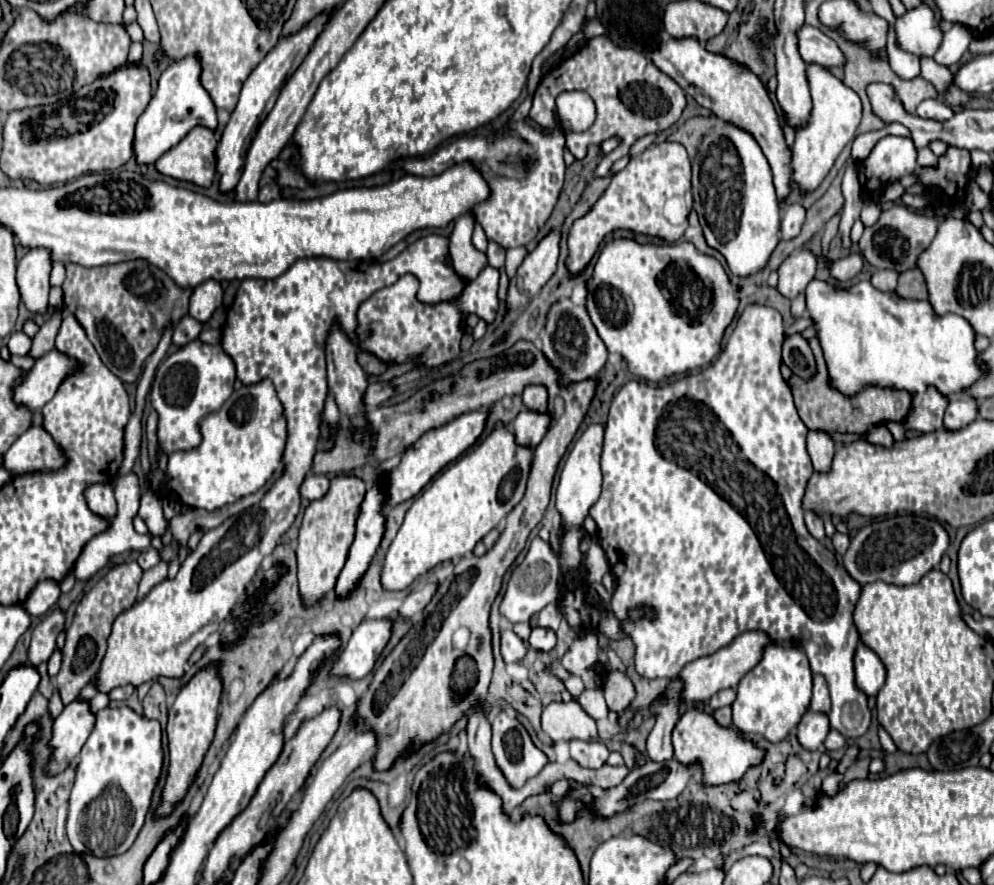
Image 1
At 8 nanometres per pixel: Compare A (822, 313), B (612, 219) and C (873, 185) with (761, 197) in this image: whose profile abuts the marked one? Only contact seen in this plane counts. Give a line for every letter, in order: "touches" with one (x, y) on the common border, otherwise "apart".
A: apart
B: touches (691, 190)
C: apart

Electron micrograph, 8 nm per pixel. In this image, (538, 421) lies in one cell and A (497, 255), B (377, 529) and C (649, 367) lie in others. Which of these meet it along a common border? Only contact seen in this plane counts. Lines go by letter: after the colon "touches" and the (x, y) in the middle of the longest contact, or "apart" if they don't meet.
A: apart
B: apart
C: apart

